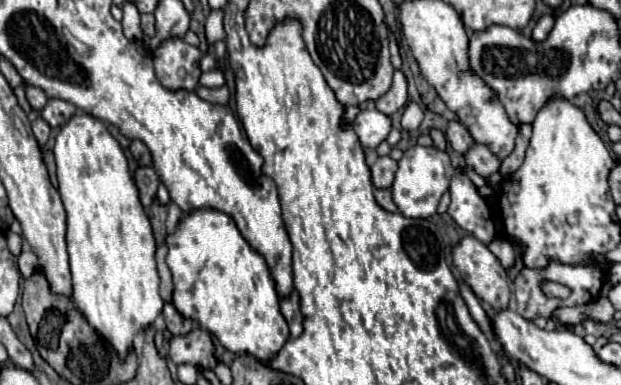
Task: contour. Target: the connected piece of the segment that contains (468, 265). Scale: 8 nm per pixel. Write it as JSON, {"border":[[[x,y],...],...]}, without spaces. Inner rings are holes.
{"border":[[[468,235],[464,237],[454,249],[452,249],[452,259],[454,259],[454,265],[458,269],[458,275],[464,279],[464,283],[468,283],[472,287],[472,291],[476,293],[476,297],[488,305],[494,313],[498,311],[504,311],[508,307],[508,301],[510,301],[510,287],[508,287],[508,273],[506,269],[500,265],[500,261],[492,255],[492,251],[482,243],[478,241],[476,237]]]}

